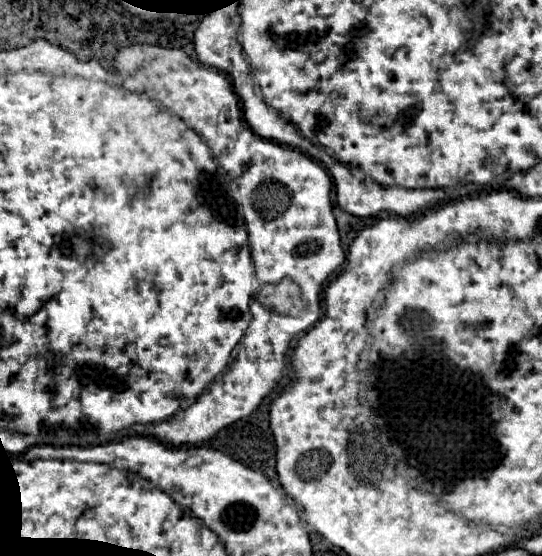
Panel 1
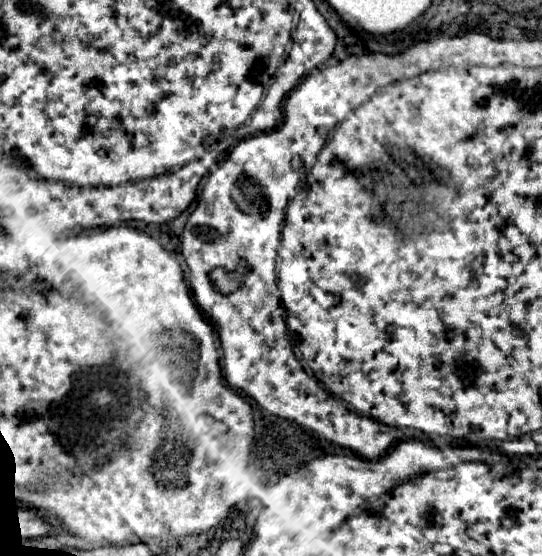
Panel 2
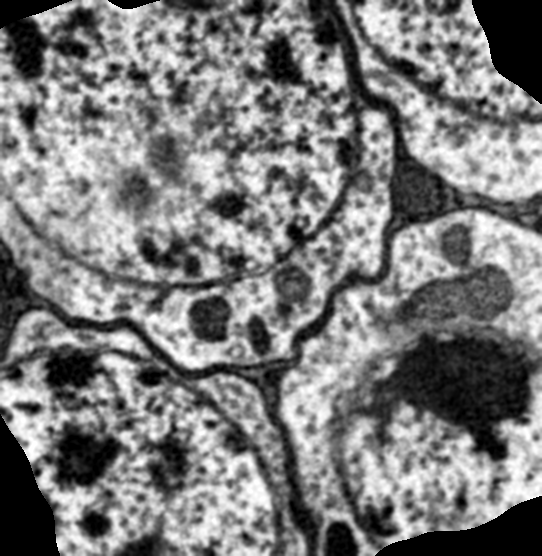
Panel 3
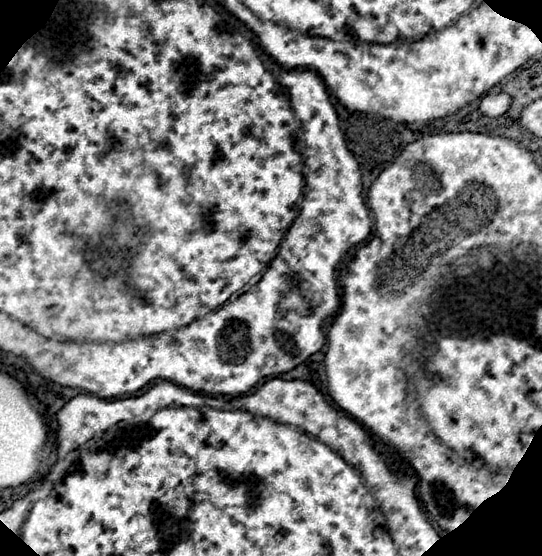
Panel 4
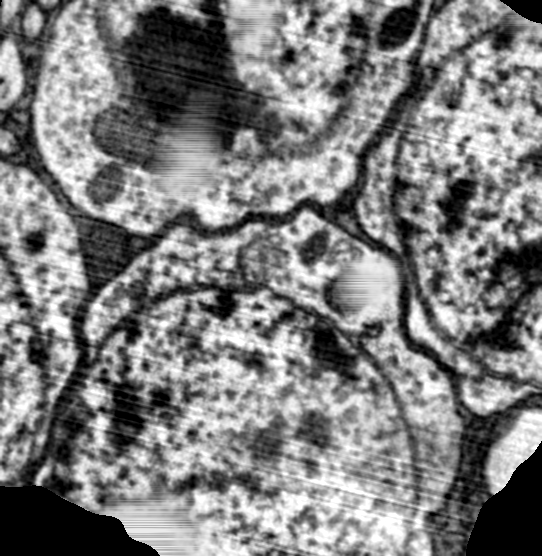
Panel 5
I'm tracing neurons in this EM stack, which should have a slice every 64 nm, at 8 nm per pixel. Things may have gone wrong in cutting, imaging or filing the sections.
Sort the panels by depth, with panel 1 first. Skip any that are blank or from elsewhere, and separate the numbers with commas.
1, 5, 3, 4, 2

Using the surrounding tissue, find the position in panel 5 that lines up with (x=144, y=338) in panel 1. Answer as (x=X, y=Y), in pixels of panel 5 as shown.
(x=178, y=382)

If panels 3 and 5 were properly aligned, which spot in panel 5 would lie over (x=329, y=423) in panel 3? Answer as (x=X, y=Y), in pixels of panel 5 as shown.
(x=322, y=130)

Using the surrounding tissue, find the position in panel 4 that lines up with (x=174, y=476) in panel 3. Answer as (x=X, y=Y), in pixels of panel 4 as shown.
(x=262, y=498)

